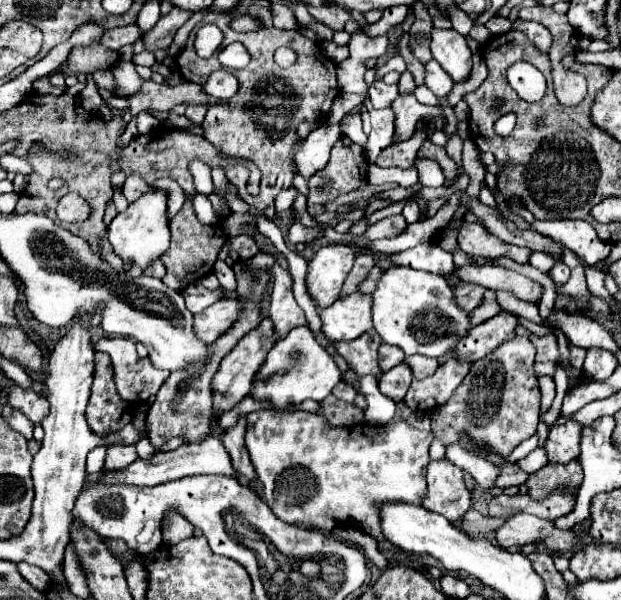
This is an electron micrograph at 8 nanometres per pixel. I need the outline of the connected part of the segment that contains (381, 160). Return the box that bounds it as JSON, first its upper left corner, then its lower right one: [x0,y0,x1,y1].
[375,132,423,168]

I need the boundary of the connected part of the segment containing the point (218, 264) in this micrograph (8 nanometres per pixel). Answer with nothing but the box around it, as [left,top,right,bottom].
[214,260,237,291]

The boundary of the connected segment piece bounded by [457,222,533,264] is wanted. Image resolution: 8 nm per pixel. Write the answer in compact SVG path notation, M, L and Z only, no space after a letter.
M463 222L463 226L459 228L457 242L461 250L473 258L507 256L519 264L527 264L529 256L533 254L529 248L507 244L499 240L495 234L491 234L487 228L483 228L481 224L469 224L469 222Z

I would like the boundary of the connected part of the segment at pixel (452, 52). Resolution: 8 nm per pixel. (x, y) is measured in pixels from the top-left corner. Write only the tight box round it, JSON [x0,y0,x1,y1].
[431,28,473,82]

